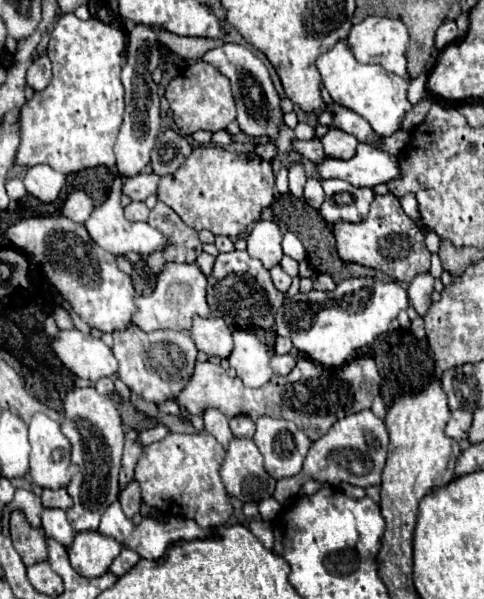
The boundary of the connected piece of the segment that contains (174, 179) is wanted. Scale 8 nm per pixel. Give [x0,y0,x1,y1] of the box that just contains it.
[158,146,274,238]

